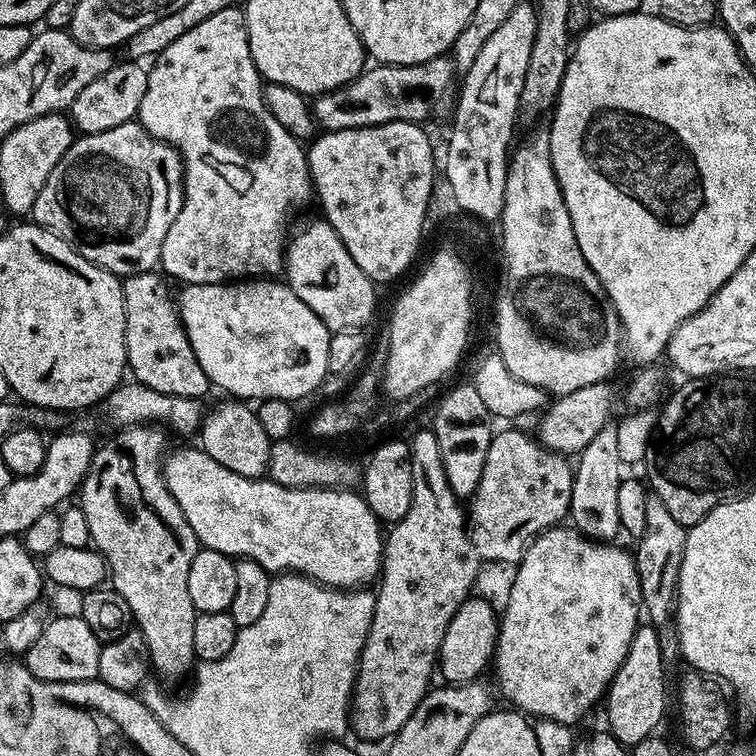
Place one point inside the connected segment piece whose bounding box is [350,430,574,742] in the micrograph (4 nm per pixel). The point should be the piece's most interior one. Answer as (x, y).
(432, 556)

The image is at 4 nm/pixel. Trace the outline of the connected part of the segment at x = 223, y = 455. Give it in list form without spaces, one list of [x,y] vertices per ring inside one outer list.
[[[224,398],[221,404],[214,405],[209,412],[207,409],[200,421],[199,436],[199,447],[210,454],[218,466],[226,466],[226,470],[234,470],[234,474],[242,474],[242,478],[259,480],[273,463],[273,440],[266,434],[266,430],[262,430],[262,422],[258,422],[255,411],[247,403]]]

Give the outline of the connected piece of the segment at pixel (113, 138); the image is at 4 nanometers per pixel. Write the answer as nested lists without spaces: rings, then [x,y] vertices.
[[[133,122],[98,134],[77,135],[58,166],[50,170],[50,178],[46,178],[46,186],[42,186],[34,202],[30,220],[39,228],[49,228],[61,236],[90,262],[123,278],[153,271],[159,265],[162,242],[166,242],[166,234],[174,226],[178,210],[182,210],[183,197],[184,162],[180,153],[151,136],[140,123]]]

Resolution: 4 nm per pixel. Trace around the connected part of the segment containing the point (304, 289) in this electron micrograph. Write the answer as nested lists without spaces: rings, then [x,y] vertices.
[[[326,222],[312,224],[309,228],[304,228],[301,232],[293,231],[286,244],[286,255],[284,257],[284,266],[286,269],[286,283],[292,287],[294,294],[322,318],[322,322],[328,327],[329,333],[345,332],[351,328],[357,330],[363,329],[363,324],[368,324],[372,320],[372,315],[376,312],[376,288],[377,285],[371,278],[364,273],[350,258],[346,246],[342,246],[342,238]]]

